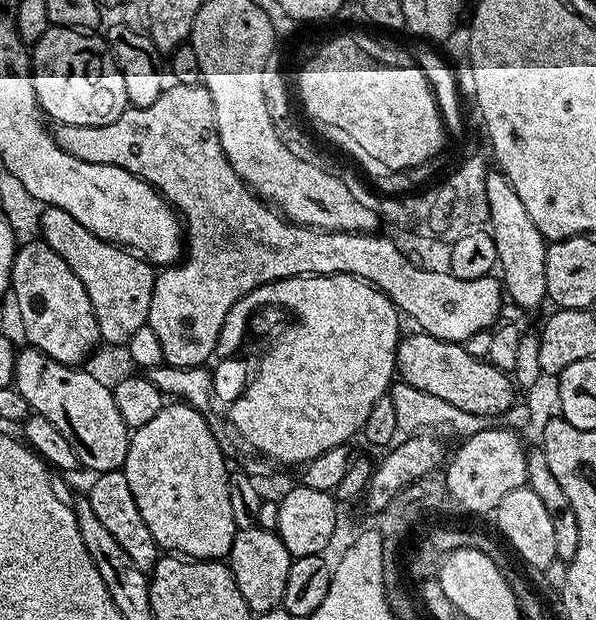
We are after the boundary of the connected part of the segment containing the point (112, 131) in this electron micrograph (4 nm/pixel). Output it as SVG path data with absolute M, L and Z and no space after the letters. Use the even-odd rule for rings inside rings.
M180 84L166 85L165 91L155 100L155 104L146 106L135 106L123 112L119 120L111 124L102 126L80 126L79 124L57 124L52 127L53 139L55 144L63 152L71 152L75 160L87 160L87 164L111 164L115 168L123 168L131 172L137 178L142 178L149 186L154 186L157 191L165 197L165 201L173 207L183 223L183 257L176 264L166 266L157 274L157 279L151 292L151 308L149 309L149 321L147 325L159 336L159 344L163 344L163 356L165 362L171 366L200 366L208 363L209 357L214 357L217 348L217 337L223 328L223 320L227 320L227 312L243 296L247 296L255 288L259 288L268 282L278 282L281 278L311 278L315 274L350 274L356 278L362 278L365 282L382 290L385 295L397 305L398 311L406 319L409 318L414 322L418 331L435 336L441 342L466 342L469 337L474 336L477 332L483 332L490 329L498 321L497 317L501 314L501 298L503 302L503 286L496 277L480 278L479 280L459 280L454 274L441 270L424 270L421 266L416 266L395 243L389 238L380 238L380 233L370 232L367 234L348 234L342 230L315 230L311 226L298 226L295 222L290 222L284 214L278 212L270 203L260 199L249 186L231 168L223 148L219 144L217 135L217 125L215 124L215 104L211 100L211 92L203 84L195 86L182 86Z

